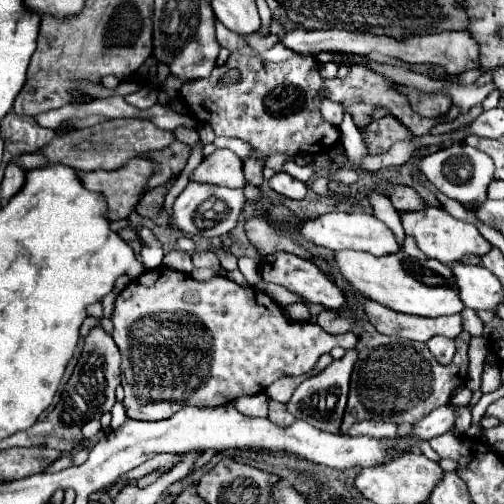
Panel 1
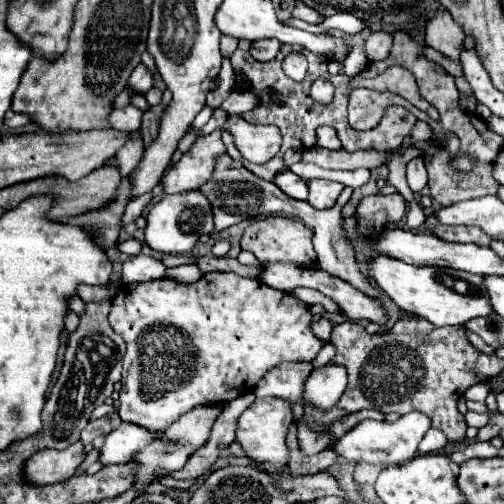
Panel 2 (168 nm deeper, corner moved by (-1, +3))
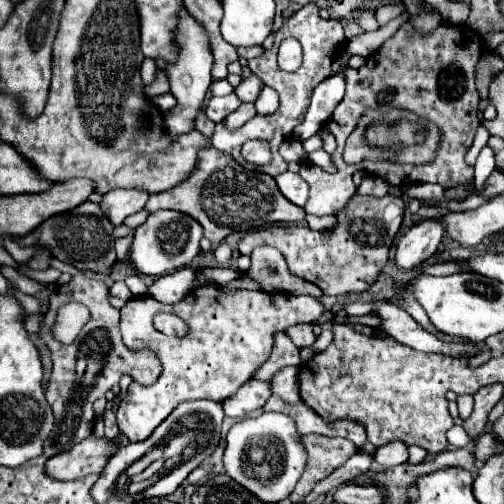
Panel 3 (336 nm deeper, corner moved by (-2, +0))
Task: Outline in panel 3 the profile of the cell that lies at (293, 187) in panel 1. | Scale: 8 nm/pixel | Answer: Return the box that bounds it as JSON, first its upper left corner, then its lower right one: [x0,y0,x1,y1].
[276,171,308,207]

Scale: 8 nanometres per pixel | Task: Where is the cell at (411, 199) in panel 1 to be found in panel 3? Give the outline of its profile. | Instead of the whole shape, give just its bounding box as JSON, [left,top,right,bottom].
[238,195,404,295]

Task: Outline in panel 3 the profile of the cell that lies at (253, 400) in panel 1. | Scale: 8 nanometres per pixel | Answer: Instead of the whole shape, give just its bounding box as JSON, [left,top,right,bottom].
[224,413,306,503]

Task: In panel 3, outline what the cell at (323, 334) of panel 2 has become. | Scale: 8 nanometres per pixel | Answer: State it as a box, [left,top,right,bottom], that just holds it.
[286,323,316,347]

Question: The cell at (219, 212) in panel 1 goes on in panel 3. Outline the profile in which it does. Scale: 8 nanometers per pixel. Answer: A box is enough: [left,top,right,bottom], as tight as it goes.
[128,209,204,275]

